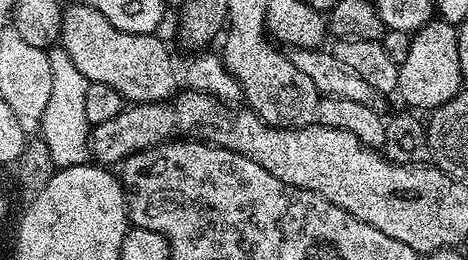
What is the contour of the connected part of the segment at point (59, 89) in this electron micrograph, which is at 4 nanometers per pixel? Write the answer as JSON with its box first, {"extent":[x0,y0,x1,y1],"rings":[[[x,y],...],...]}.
{"extent":[40,45,92,168],"rings":[[[55,45],[46,51],[48,66],[52,69],[52,93],[48,96],[48,106],[44,108],[44,117],[40,136],[48,145],[55,168],[81,167],[90,159],[90,129],[92,124],[84,114],[84,93],[88,93],[90,80],[76,69],[72,57],[61,45]]]}

